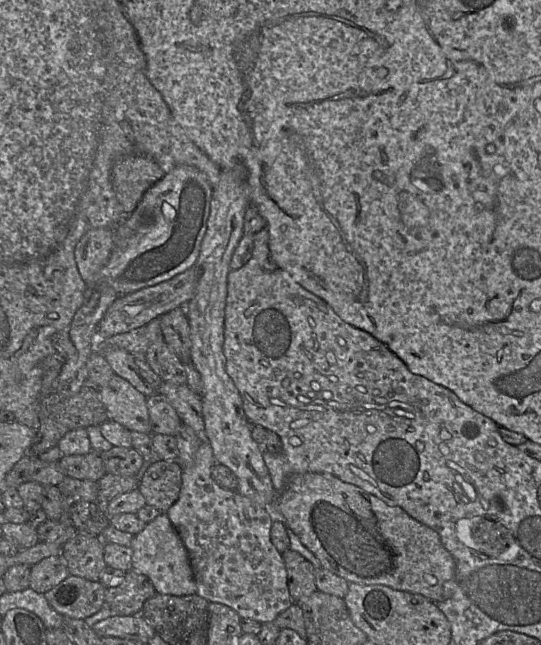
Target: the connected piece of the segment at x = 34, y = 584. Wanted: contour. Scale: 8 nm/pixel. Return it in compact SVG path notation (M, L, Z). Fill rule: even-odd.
M52 555L31 566L29 586L35 592L45 594L69 575L62 557Z

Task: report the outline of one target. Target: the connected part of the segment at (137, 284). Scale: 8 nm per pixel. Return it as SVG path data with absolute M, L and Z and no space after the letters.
M179 165L167 172L142 196L135 209L116 227L114 247L100 272L100 284L108 284L119 295L159 284L195 266L206 231L213 187L206 174L189 165Z

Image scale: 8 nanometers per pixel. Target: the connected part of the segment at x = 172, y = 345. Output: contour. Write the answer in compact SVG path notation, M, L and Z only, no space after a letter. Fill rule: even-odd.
M178 307L156 319L160 320L162 335L167 346L183 364L190 362L191 339L186 309Z

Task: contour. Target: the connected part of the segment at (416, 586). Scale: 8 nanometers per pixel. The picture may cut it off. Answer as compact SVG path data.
M328 473L292 474L275 500L275 517L277 516L315 555L323 568L349 583L384 585L394 590L420 594L434 603L451 595L456 564L442 545L438 534L399 506L389 506L358 486L343 482Z

